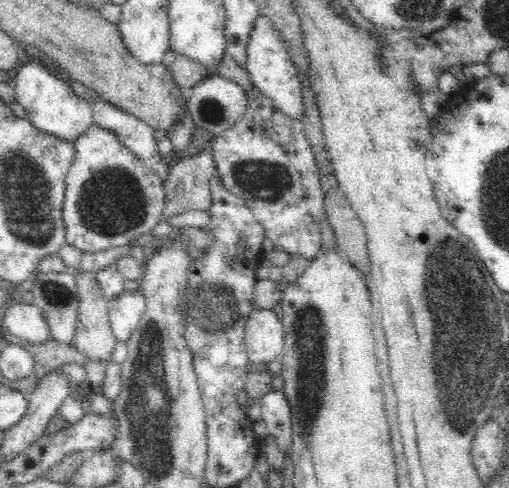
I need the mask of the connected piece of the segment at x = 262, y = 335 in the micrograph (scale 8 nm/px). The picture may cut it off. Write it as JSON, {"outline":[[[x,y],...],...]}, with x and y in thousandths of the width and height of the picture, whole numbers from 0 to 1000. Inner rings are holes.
{"outline":[[[499,631],[481,664],[487,742],[527,744],[558,725],[560,678],[538,631]]]}

